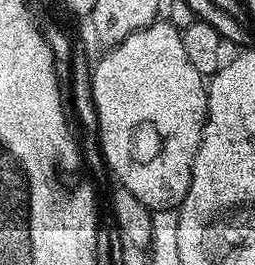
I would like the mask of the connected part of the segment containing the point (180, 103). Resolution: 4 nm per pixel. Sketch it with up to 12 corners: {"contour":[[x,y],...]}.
{"contour":[[169,20],[98,61],[102,153],[140,203],[178,209],[207,82]]}

